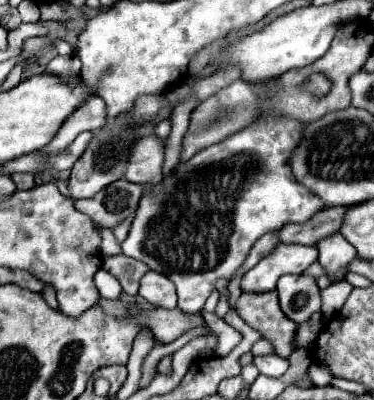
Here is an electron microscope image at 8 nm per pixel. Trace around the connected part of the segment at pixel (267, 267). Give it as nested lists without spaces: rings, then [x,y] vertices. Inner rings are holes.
[[[279,243],[277,249],[271,255],[267,255],[267,259],[261,259],[253,269],[245,273],[241,281],[241,289],[251,293],[271,291],[275,289],[281,275],[303,273],[315,261],[317,261],[315,247]]]

